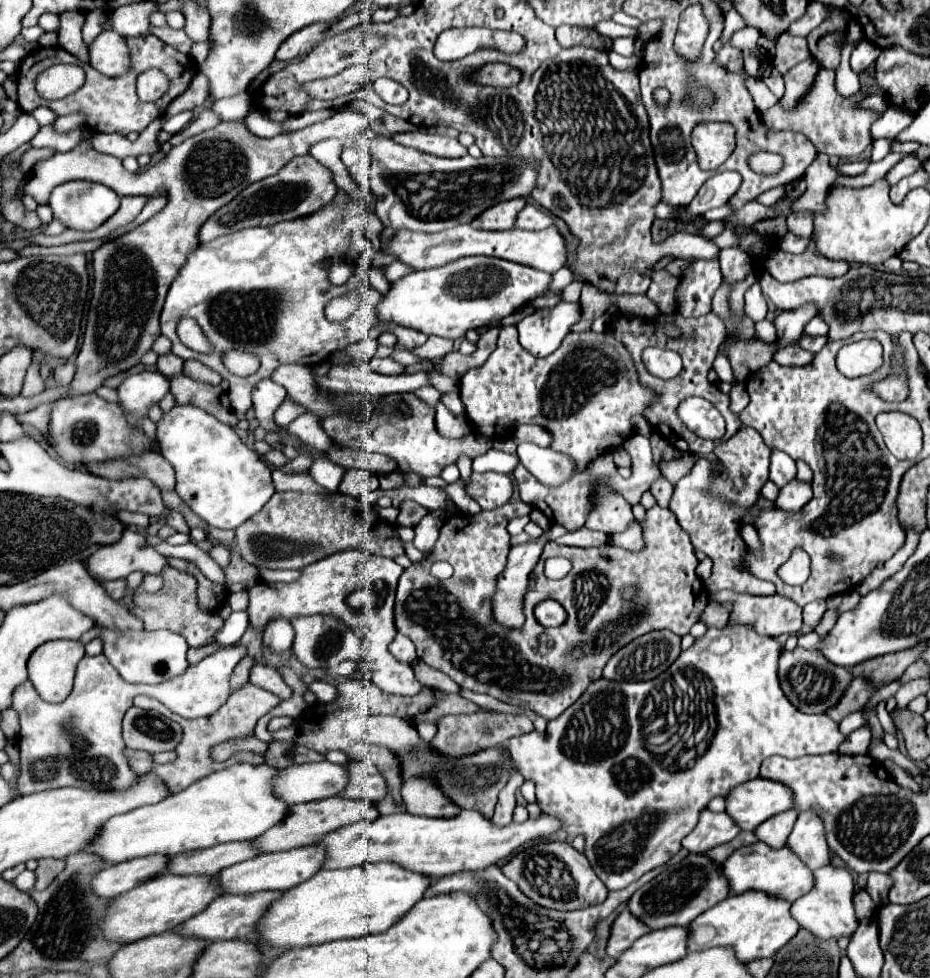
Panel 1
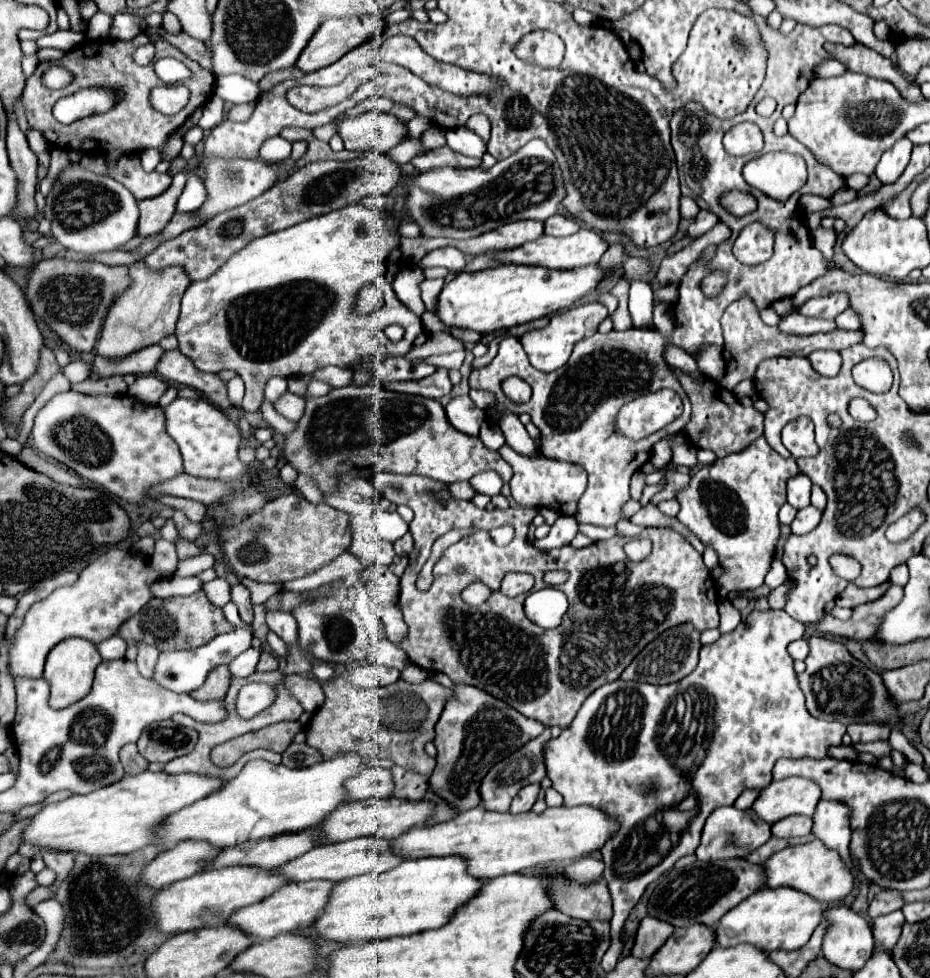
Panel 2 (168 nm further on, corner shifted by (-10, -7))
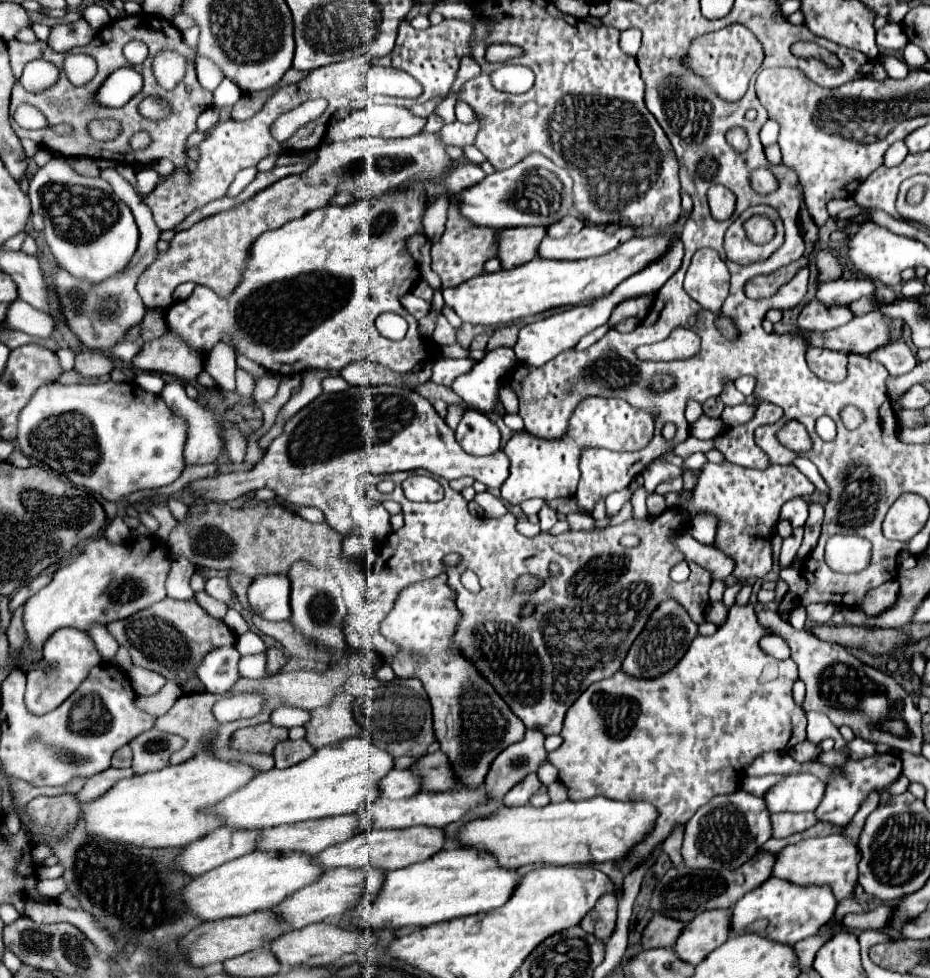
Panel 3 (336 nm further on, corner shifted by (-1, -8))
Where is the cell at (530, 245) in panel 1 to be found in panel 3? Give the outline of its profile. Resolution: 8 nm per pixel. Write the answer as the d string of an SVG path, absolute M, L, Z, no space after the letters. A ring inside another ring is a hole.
M586 225L580 233L568 235L562 239L544 237L538 249L538 257L542 259L558 259L558 261L578 261L588 257L604 255L624 241L634 237L632 227L618 227L614 235L608 235L604 229L596 225Z

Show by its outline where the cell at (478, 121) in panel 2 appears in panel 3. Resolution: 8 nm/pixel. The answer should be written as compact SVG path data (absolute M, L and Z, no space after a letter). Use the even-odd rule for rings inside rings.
M458 103L458 105L456 105L456 119L458 119L460 123L470 125L470 123L476 123L476 113L474 113L466 103Z

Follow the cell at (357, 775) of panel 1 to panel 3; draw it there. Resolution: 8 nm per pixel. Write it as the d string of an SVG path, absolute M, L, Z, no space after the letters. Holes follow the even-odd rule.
M442 751L424 755L410 767L410 771L420 777L424 791L448 791L456 785L450 763L446 761L446 755Z

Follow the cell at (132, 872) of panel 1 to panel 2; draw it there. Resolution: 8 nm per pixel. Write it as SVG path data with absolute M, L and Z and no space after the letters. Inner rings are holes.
M183 840L179 842L175 848L161 852L143 872L143 884L151 884L151 888L165 888L177 880L185 880L191 878L195 874L199 874L205 864L209 864L217 854L221 852L221 848L211 848L211 844L203 842L203 840Z

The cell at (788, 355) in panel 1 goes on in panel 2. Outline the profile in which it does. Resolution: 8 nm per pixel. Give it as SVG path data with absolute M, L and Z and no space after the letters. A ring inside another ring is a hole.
M819 350L809 356L811 366L823 376L837 376L841 370L841 356L835 350Z

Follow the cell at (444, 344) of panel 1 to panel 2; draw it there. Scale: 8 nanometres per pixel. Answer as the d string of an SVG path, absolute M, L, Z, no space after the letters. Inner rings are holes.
M439 332L439 334L429 334L425 344L421 346L413 346L411 352L406 354L409 360L425 360L429 356L439 356L439 354L449 354L455 350L463 350L463 342L459 342L457 338Z

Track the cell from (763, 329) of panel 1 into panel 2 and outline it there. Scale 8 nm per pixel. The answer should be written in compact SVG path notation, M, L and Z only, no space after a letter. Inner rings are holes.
M793 310L779 322L781 332L791 334L815 334L815 332L831 332L835 330L835 320L823 320L823 318L807 318Z

